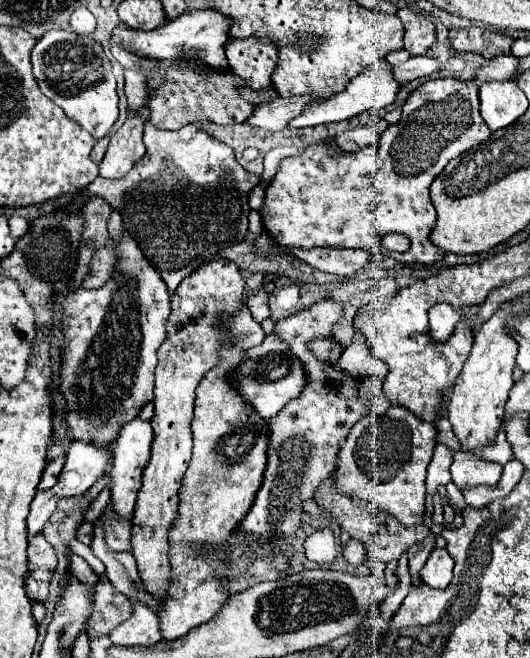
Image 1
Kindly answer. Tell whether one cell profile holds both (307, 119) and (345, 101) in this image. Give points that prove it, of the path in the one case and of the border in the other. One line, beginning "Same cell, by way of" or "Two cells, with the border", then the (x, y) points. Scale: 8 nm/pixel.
Same cell, by way of (328, 116)

